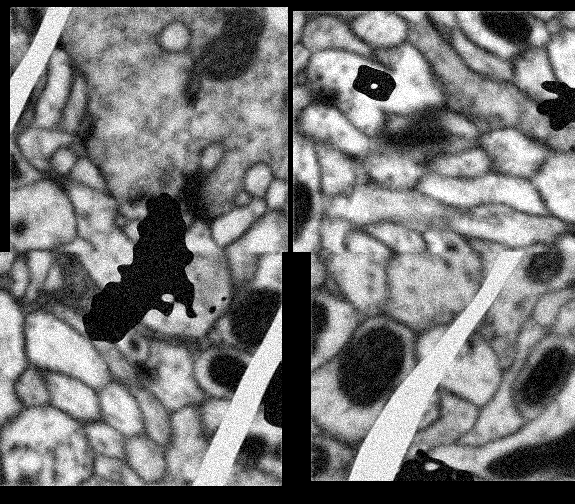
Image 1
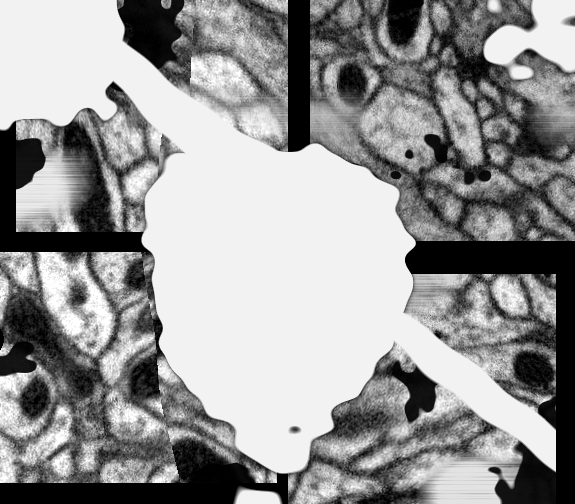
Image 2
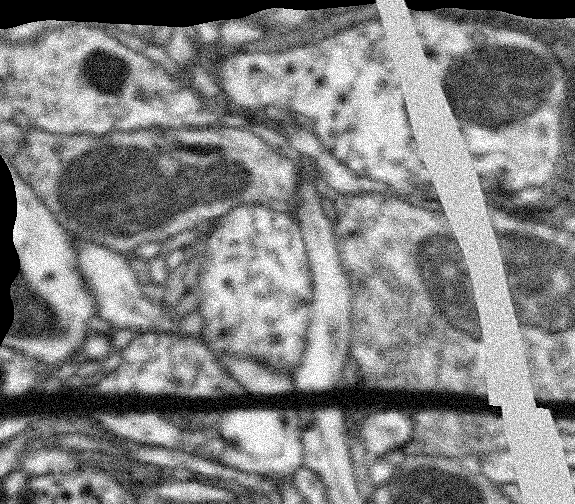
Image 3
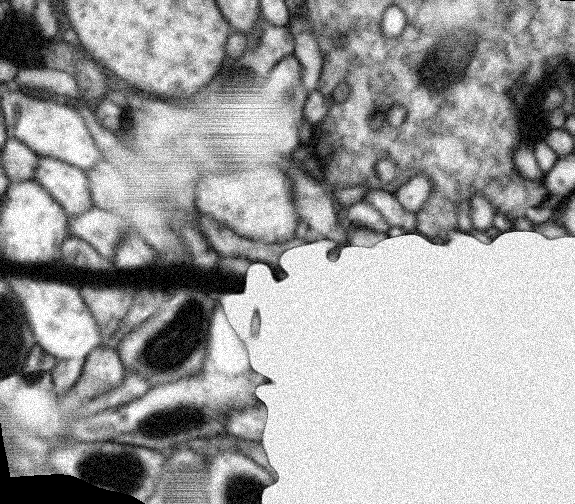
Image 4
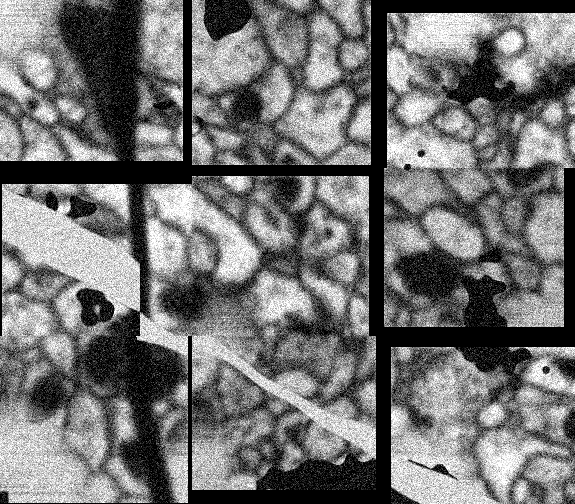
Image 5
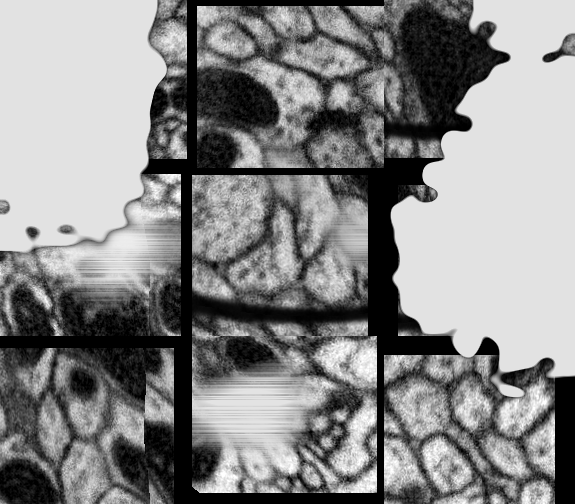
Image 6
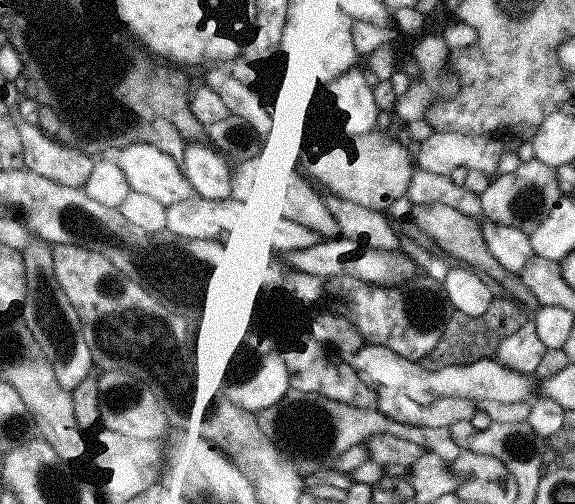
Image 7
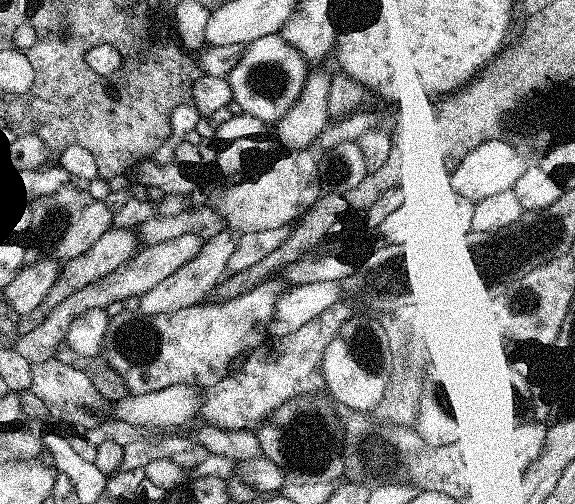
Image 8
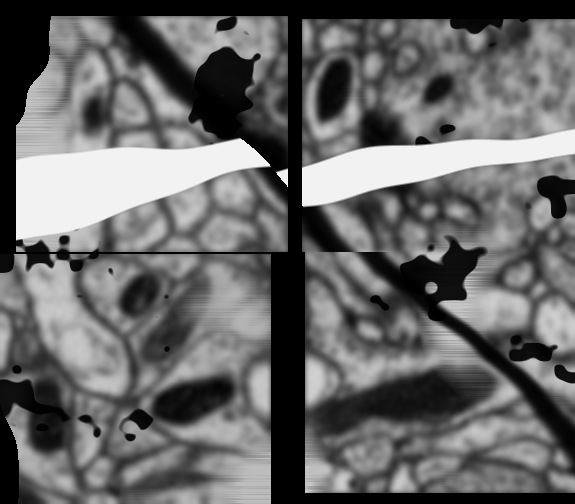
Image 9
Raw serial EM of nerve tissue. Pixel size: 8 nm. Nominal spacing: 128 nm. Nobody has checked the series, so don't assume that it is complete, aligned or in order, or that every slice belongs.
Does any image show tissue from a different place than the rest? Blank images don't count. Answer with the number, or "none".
3

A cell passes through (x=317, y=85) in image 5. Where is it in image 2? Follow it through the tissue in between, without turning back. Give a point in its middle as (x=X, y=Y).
(x=463, y=124)

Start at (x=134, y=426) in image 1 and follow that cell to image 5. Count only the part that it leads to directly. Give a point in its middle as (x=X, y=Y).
(x=195, y=249)

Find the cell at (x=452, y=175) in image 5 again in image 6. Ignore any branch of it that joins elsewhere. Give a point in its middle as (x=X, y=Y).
(x=468, y=403)

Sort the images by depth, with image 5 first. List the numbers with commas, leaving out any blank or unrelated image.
5, 6, 7, 8, 2, 9, 4, 1

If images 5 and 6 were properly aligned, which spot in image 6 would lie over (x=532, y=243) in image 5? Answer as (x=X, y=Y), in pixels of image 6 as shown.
(x=511, y=459)

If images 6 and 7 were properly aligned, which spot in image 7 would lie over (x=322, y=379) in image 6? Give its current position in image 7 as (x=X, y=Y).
(x=363, y=426)

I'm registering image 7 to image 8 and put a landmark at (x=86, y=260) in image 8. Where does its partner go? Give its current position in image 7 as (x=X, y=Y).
(x=486, y=236)

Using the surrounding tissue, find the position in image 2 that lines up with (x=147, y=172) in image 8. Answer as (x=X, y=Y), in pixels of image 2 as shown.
(x=531, y=118)

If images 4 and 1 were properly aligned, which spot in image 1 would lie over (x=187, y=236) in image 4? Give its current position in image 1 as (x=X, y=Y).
(x=237, y=474)

